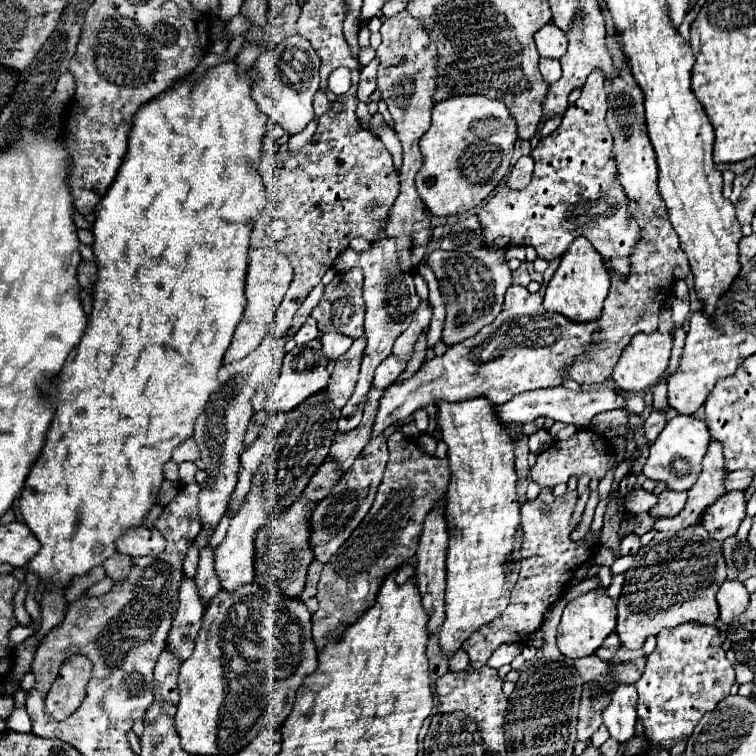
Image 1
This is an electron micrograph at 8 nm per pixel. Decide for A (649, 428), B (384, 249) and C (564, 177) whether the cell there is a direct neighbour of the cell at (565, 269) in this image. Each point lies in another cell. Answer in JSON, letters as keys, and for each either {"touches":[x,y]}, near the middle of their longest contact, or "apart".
{"A":"apart","B":"apart","C":{"touches":[594,248]}}

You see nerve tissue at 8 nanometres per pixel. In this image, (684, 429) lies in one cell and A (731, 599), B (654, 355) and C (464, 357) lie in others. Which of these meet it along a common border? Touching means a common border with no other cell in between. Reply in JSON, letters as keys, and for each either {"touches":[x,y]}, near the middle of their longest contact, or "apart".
{"A":"apart","B":"apart","C":"apart"}

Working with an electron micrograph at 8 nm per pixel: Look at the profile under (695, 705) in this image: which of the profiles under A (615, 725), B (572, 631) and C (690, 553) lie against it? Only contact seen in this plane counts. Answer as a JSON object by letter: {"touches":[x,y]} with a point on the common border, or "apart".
{"A":{"touches":[637,700]},"B":"apart","C":{"touches":[691,623]}}

